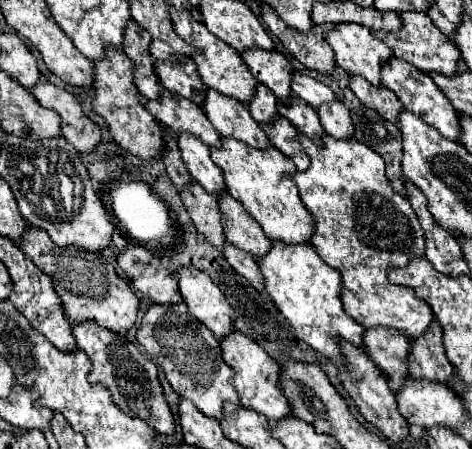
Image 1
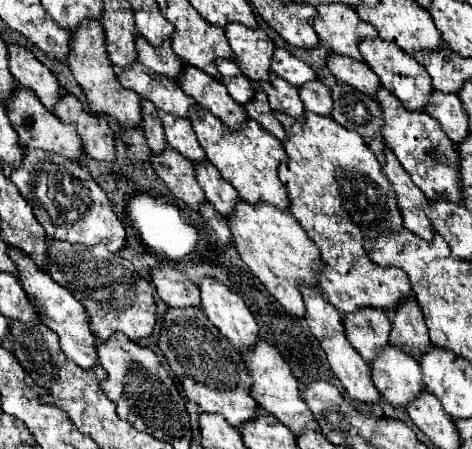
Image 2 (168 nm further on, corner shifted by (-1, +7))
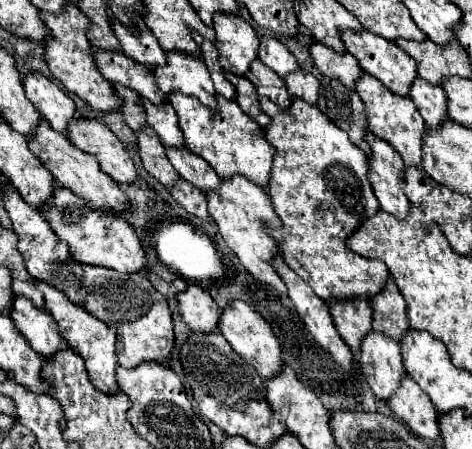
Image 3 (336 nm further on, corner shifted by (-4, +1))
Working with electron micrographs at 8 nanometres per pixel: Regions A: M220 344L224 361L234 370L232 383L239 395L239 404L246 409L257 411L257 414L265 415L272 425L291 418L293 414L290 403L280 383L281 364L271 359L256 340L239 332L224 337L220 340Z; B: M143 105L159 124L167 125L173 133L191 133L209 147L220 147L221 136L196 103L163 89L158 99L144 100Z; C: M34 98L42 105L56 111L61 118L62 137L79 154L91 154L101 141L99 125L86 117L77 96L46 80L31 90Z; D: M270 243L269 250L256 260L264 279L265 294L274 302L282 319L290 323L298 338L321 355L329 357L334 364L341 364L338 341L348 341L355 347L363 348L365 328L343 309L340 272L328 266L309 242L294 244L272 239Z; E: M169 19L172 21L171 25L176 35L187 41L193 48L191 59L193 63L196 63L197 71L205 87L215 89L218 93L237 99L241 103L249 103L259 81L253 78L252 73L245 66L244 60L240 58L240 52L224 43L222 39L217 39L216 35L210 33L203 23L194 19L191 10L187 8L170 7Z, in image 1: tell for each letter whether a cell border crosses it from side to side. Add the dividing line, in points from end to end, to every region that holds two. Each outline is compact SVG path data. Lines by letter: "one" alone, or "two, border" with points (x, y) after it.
A: one
B: one
C: one
D: one
E: one

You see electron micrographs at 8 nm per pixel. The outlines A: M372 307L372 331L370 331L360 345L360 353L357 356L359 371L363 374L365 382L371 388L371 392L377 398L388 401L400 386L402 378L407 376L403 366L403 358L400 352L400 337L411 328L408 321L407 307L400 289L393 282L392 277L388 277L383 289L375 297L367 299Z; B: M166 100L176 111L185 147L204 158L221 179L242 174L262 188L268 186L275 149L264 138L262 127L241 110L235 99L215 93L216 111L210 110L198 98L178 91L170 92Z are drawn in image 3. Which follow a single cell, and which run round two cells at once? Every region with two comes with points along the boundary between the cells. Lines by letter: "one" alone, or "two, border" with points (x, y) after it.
A: two, border (372, 329), (379, 330), (398, 341)
B: one

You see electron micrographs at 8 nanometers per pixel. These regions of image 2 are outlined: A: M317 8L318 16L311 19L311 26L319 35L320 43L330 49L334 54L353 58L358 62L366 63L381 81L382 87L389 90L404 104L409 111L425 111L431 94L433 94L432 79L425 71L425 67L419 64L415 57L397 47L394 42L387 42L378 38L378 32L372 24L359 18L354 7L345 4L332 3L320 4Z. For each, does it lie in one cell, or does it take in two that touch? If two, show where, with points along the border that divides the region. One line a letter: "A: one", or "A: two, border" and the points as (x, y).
A: two, border (377, 38), (365, 37), (360, 42), (359, 51), (365, 62)

